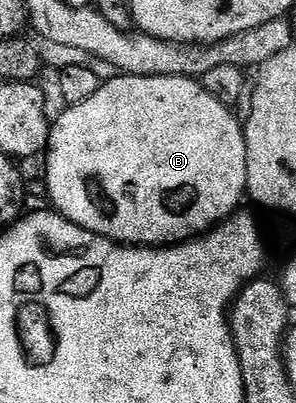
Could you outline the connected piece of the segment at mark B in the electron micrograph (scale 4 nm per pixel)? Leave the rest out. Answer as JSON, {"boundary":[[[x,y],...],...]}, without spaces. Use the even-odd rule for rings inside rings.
{"boundary":[[[117,75],[110,81],[103,81],[99,89],[84,103],[63,108],[59,117],[53,118],[50,126],[50,143],[44,154],[46,160],[46,189],[54,200],[53,208],[72,223],[106,237],[119,245],[131,247],[169,247],[192,241],[217,229],[239,212],[238,209],[248,197],[248,151],[246,130],[240,117],[231,106],[225,105],[210,94],[201,80],[192,77],[132,77]]]}

